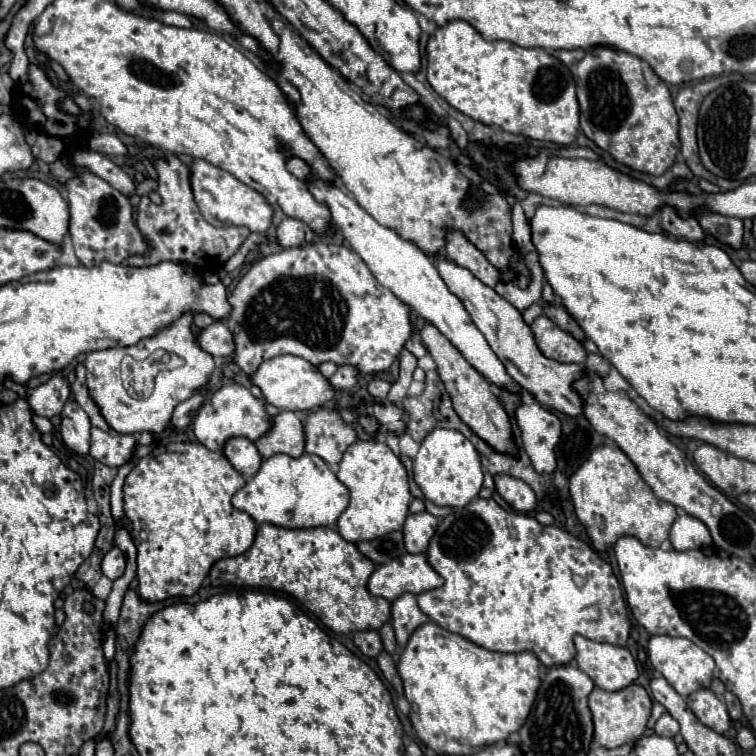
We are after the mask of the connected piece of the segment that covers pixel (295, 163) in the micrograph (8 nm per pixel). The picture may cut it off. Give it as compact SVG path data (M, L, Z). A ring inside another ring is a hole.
M289 158L287 160L287 168L289 168L291 174L295 174L297 178L303 178L303 180L307 180L309 174L311 174L311 168L303 160L299 160L299 158Z

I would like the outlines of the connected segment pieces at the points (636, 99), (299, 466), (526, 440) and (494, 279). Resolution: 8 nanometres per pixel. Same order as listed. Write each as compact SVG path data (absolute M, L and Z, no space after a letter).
M597 46L589 50L553 50L577 78L581 128L617 162L653 176L665 174L679 152L679 124L667 84L653 68L627 52Z
M305 452L299 458L275 454L263 460L259 472L235 492L231 504L247 512L257 524L269 522L281 528L333 526L349 504L349 488L329 470L325 460L315 454Z
M537 402L521 404L515 412L515 418L517 426L521 428L523 448L529 454L533 468L539 474L553 474L555 446L561 438L559 418Z
M449 232L445 236L445 256L455 262L461 268L467 268L475 278L479 278L485 286L495 288L495 284L502 279L501 274L495 266L487 262L487 258L461 234L461 232Z

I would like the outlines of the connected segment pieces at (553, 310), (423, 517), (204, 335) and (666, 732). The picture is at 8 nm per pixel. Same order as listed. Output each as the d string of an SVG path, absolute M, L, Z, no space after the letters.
M543 304L545 308L545 314L561 328L565 330L567 334L571 334L575 340L579 340L581 344L585 342L585 336L583 336L583 330L579 328L579 324L561 308L561 306L555 306L555 304Z
M429 512L409 514L403 524L403 542L409 554L423 554L431 536L435 534L439 520Z
M213 322L211 326L197 330L195 340L213 358L229 358L235 352L235 340L233 340L229 328L225 326L225 322Z
M665 712L665 714L657 720L657 724L655 724L655 734L659 734L659 736L673 738L677 732L679 732L679 724L677 724L677 720L673 720L667 712Z

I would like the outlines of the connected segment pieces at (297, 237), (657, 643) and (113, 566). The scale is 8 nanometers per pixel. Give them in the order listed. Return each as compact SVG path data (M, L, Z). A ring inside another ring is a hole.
M283 218L277 226L277 242L281 248L295 248L301 246L305 240L305 226L299 220Z
M651 636L649 638L649 646L647 646L647 656L649 656L651 666L659 674L663 674L667 678L667 682L681 696L689 696L691 692L695 692L699 688L709 688L709 684L713 680L713 670L715 670L713 658L707 652L703 652L699 646L695 646L691 640L687 640L687 638Z
M113 546L113 548L105 554L105 558L103 558L103 562L101 562L101 570L103 570L103 574L105 574L109 580L117 580L117 578L123 574L123 570L125 570L125 558L123 558L123 552L121 552L117 546Z

